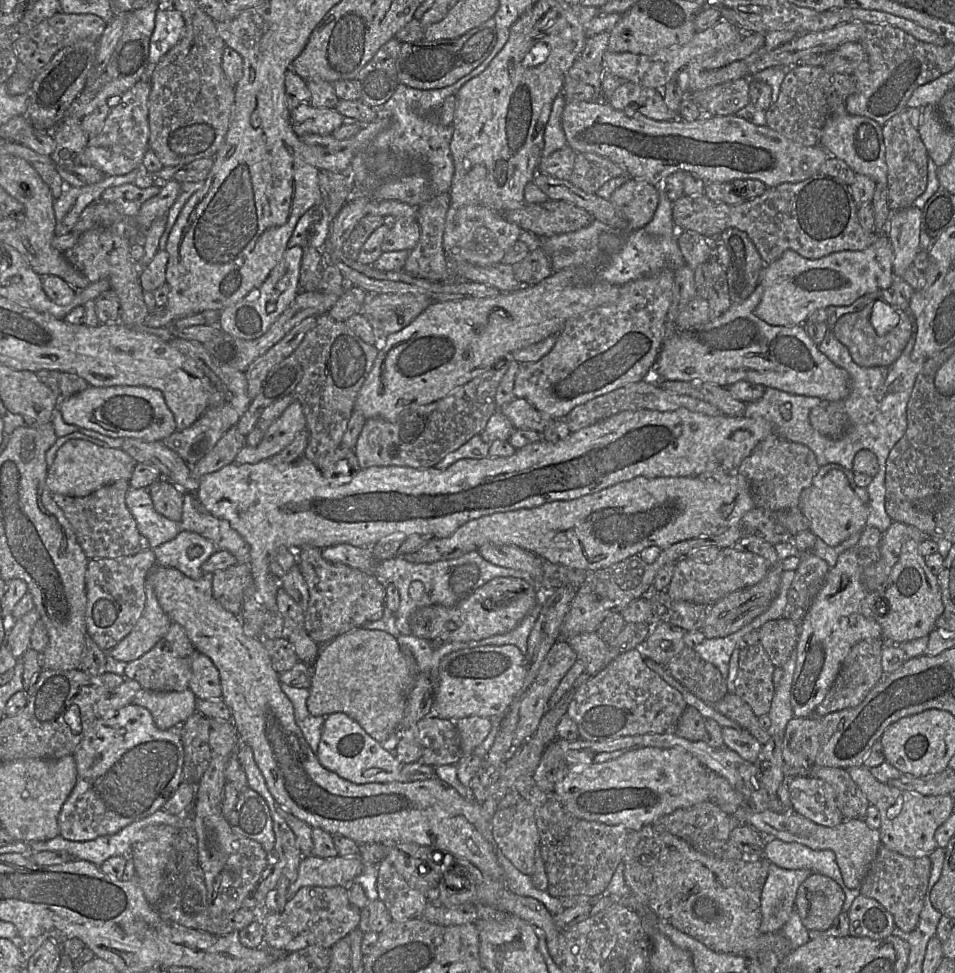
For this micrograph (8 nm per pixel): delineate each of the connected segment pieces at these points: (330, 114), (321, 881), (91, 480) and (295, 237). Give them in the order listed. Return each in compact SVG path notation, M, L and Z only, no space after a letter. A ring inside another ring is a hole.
M303 103L290 111L290 121L298 137L305 134L332 135L344 124L344 116L335 108L318 108Z
M303 856L297 879L288 889L288 899L305 886L349 886L363 871L365 865L360 856Z
M70 440L58 449L53 464L48 468L46 486L52 494L82 498L114 482L128 482L136 464L122 449L99 447L84 440Z
M323 203L314 205L298 220L288 241L288 248L310 245L321 253L322 250L325 250L325 241L332 221L333 219Z

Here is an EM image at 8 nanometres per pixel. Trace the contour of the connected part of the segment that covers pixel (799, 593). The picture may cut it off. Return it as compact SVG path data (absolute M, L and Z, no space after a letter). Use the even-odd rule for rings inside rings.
M810 530L798 533L793 539L796 547L803 554L788 591L784 618L797 624L803 620L830 570L827 562L812 552L816 539L817 537Z

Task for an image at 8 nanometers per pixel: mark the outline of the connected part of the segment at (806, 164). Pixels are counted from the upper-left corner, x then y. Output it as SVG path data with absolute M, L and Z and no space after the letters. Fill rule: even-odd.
M605 101L566 103L561 115L561 126L567 146L576 153L587 152L608 158L625 168L630 178L652 185L661 184L672 173L684 171L696 174L706 182L731 183L734 180L756 179L767 188L782 183L798 183L819 173L820 166L831 156L820 145L803 146L767 126L757 126L736 115L704 116L693 122L657 121L639 113L626 113Z

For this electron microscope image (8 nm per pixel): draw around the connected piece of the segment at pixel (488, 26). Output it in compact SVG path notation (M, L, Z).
M494 17L464 35L436 41L403 42L398 58L398 81L416 89L440 89L454 84L479 66L496 43Z

